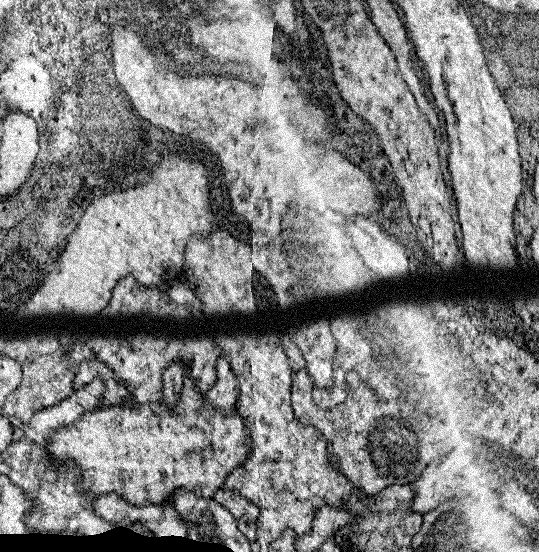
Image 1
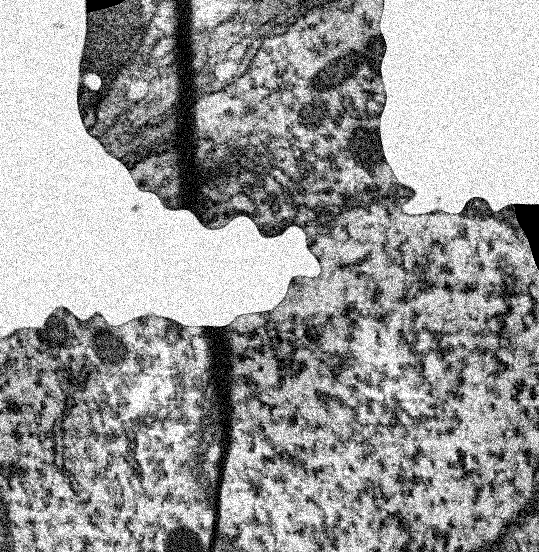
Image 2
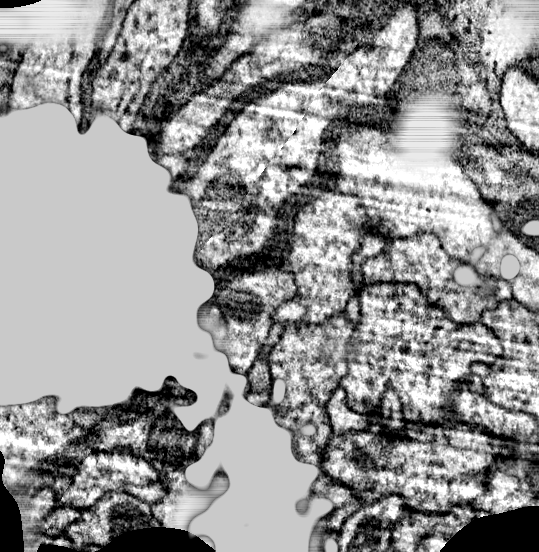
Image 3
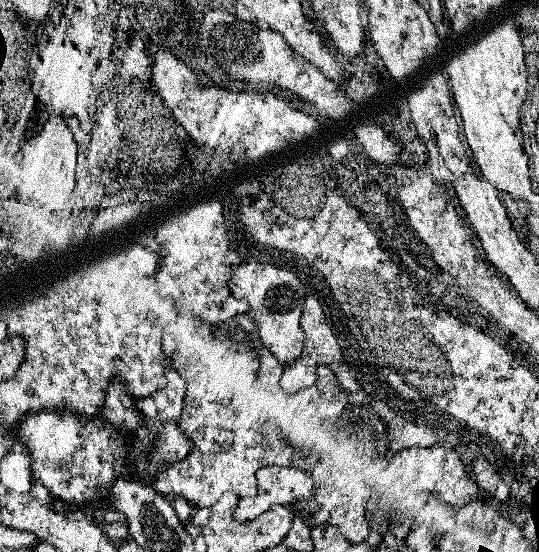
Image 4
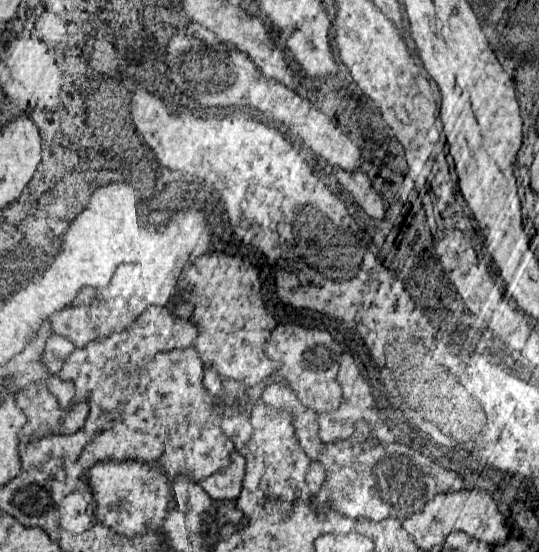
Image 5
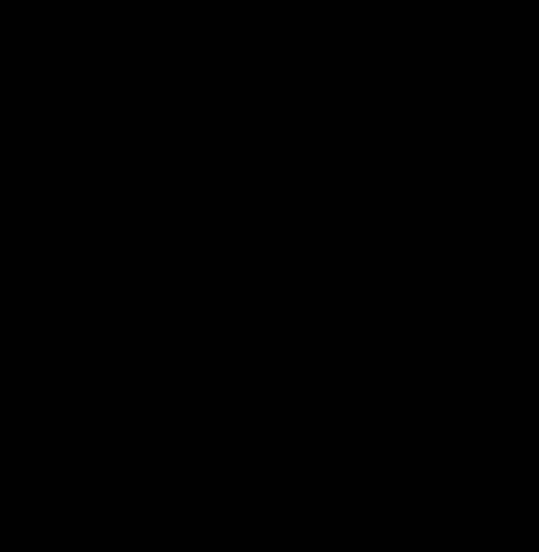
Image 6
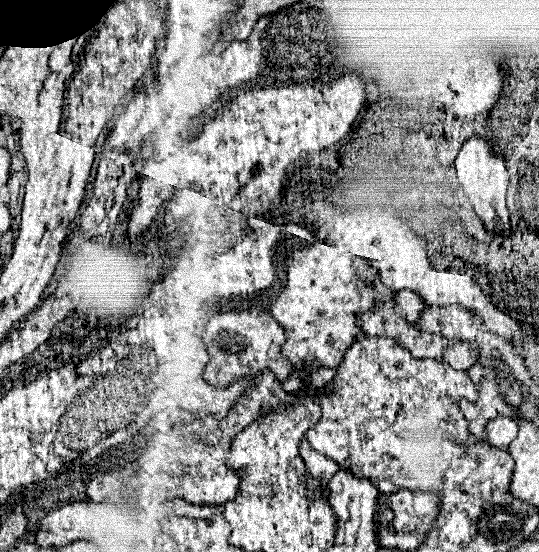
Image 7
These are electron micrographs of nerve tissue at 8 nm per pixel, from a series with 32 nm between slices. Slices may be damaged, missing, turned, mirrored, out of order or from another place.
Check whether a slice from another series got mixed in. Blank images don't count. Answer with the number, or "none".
2

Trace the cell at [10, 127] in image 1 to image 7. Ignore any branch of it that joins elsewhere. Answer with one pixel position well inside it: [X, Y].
[483, 175]

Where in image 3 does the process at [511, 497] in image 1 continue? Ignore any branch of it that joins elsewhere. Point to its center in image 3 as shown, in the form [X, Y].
[44, 501]

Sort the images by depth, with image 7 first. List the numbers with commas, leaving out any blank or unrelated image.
7, 5, 4, 3, 1

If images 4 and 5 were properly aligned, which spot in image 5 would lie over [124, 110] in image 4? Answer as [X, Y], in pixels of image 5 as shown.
[90, 99]

